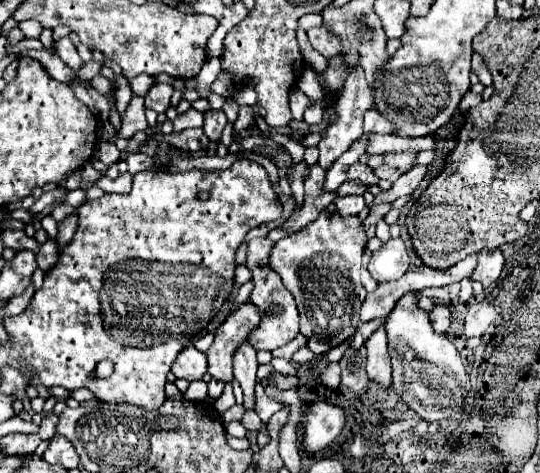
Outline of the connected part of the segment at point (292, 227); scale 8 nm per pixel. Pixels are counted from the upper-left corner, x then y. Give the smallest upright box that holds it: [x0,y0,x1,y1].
[269,165,335,241]

